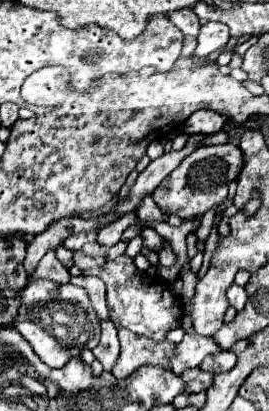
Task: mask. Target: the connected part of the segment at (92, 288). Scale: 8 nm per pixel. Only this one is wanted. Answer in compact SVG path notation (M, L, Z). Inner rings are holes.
M71 276L69 282L85 288L85 292L87 292L87 296L91 300L91 306L93 306L93 310L97 312L97 316L101 320L107 320L109 318L109 308L107 308L107 302L105 302L103 280L93 278L93 276Z

